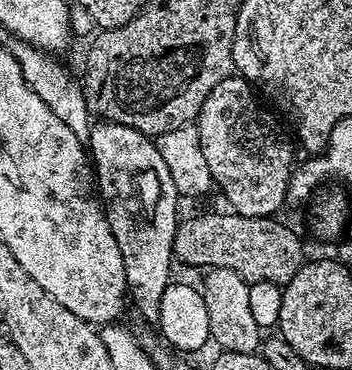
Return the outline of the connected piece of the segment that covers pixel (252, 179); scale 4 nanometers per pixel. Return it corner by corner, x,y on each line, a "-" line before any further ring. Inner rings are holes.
237,73
219,81
203,101
195,126
214,184
219,191
221,187
233,206
230,208
247,217
273,217
289,199
289,182
295,170
294,140
285,136
280,121
257,100
253,90
254,84

